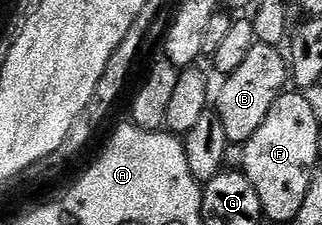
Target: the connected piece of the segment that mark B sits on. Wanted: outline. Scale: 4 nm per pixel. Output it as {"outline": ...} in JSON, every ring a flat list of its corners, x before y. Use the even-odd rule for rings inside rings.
{"outline":[[254,43,247,51,243,63,239,63,237,70,222,80,225,82,218,87,217,98,214,101,212,98,211,105,215,110,217,122,225,133,226,142,249,141,251,135,255,135,255,131,261,126,275,99,282,92,281,84,287,81,287,61,286,58,285,61,281,58,281,51,275,45]]}

